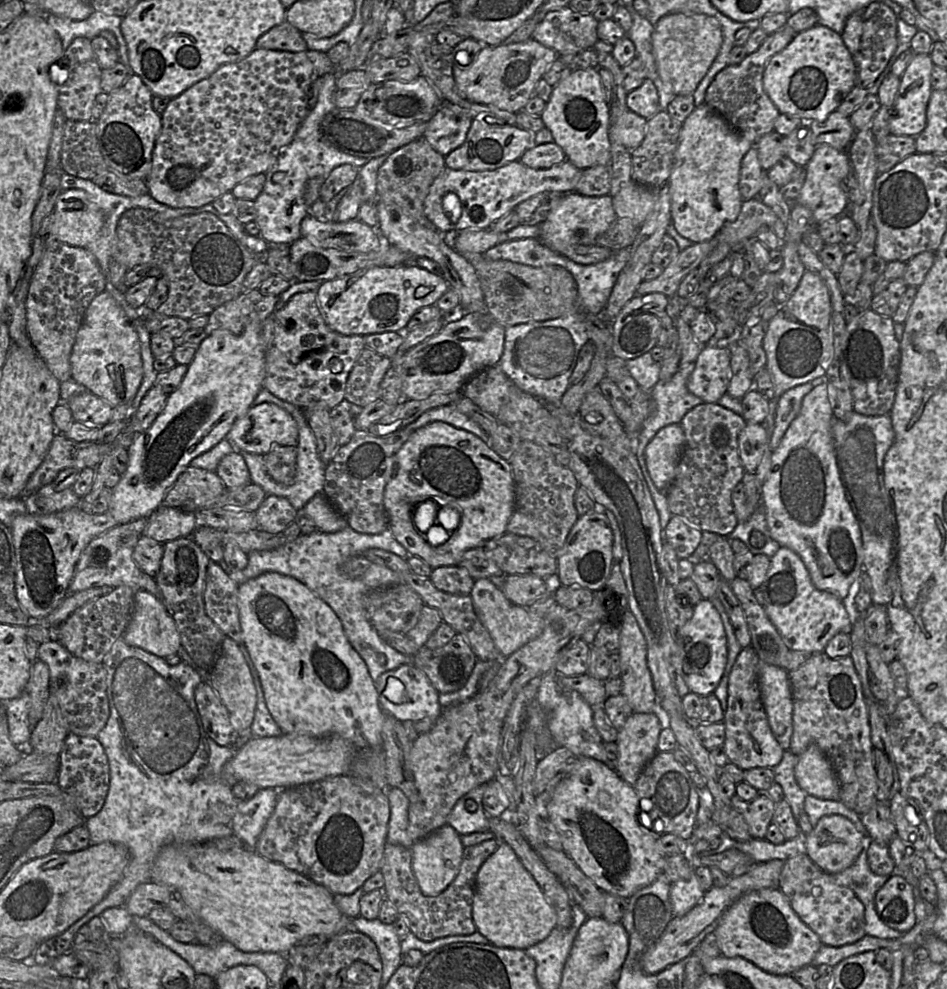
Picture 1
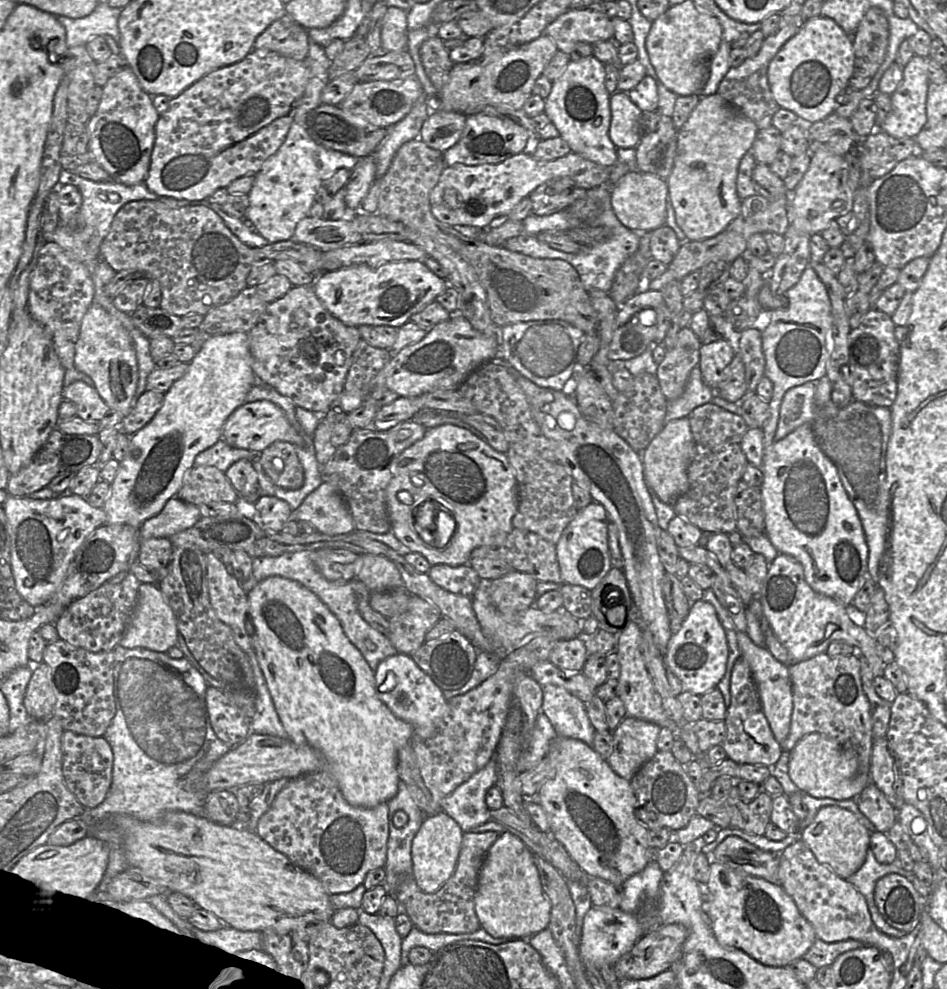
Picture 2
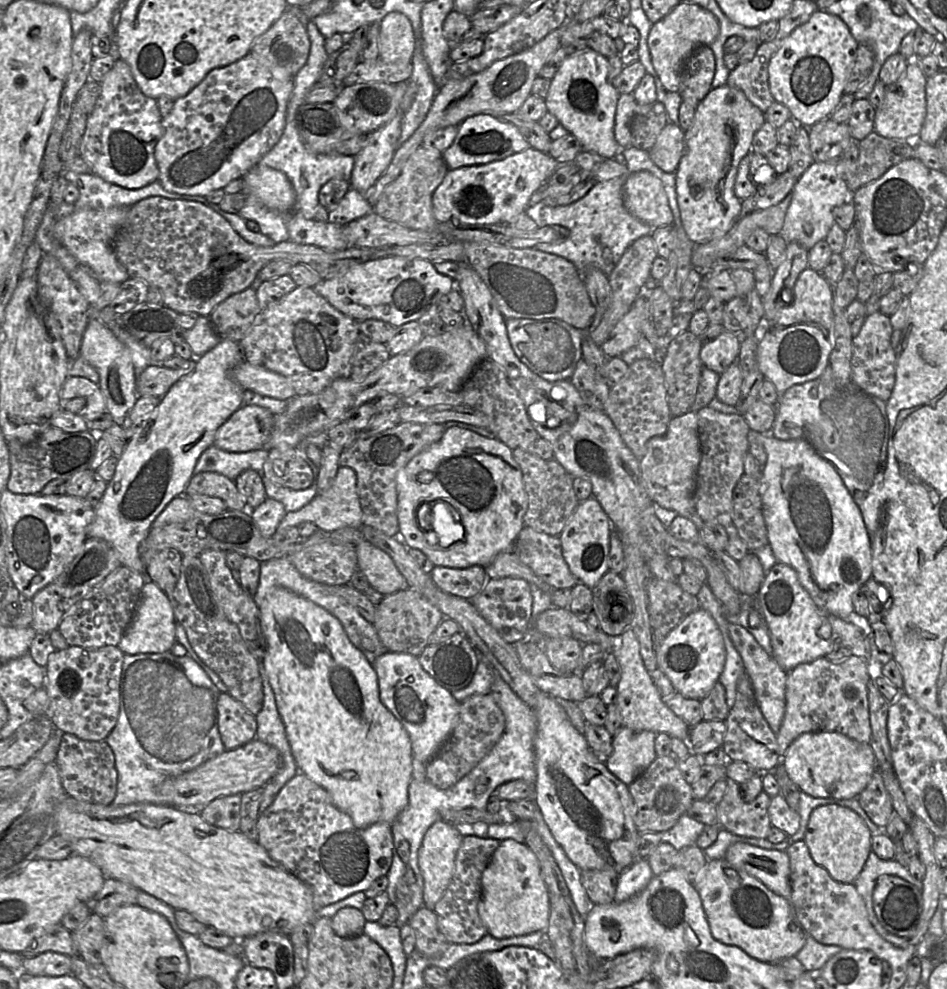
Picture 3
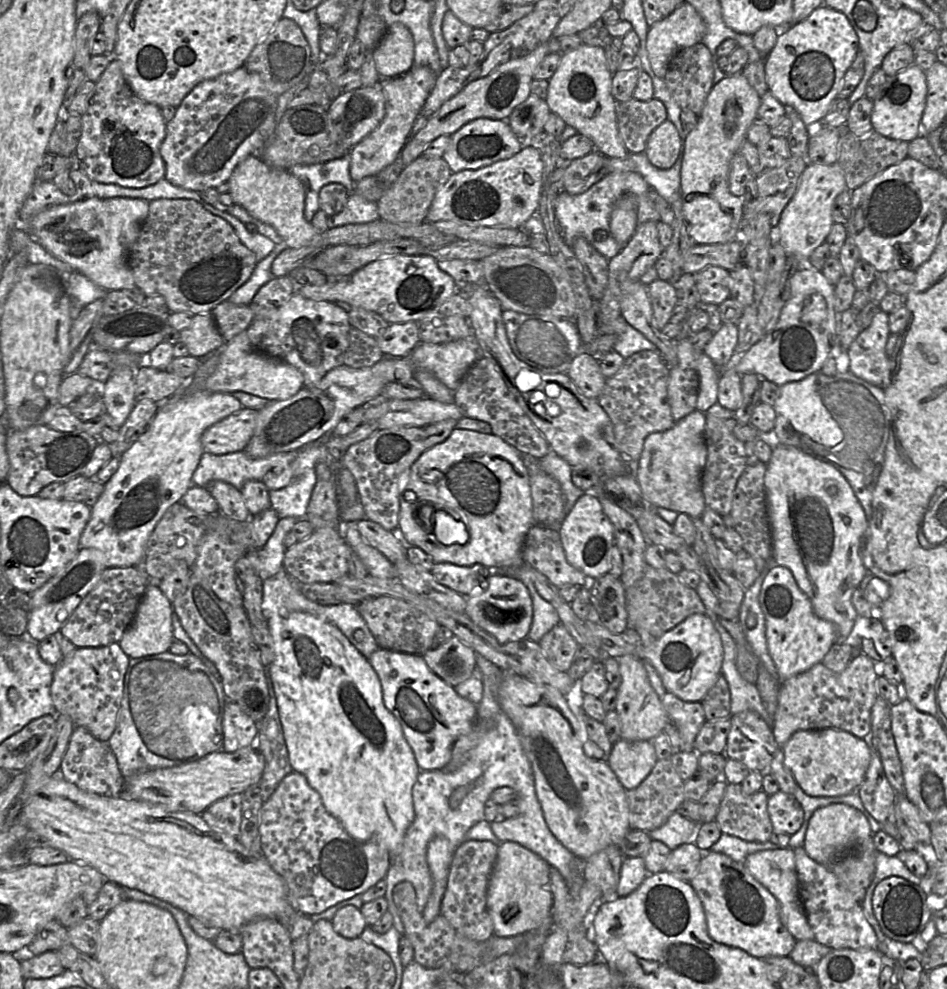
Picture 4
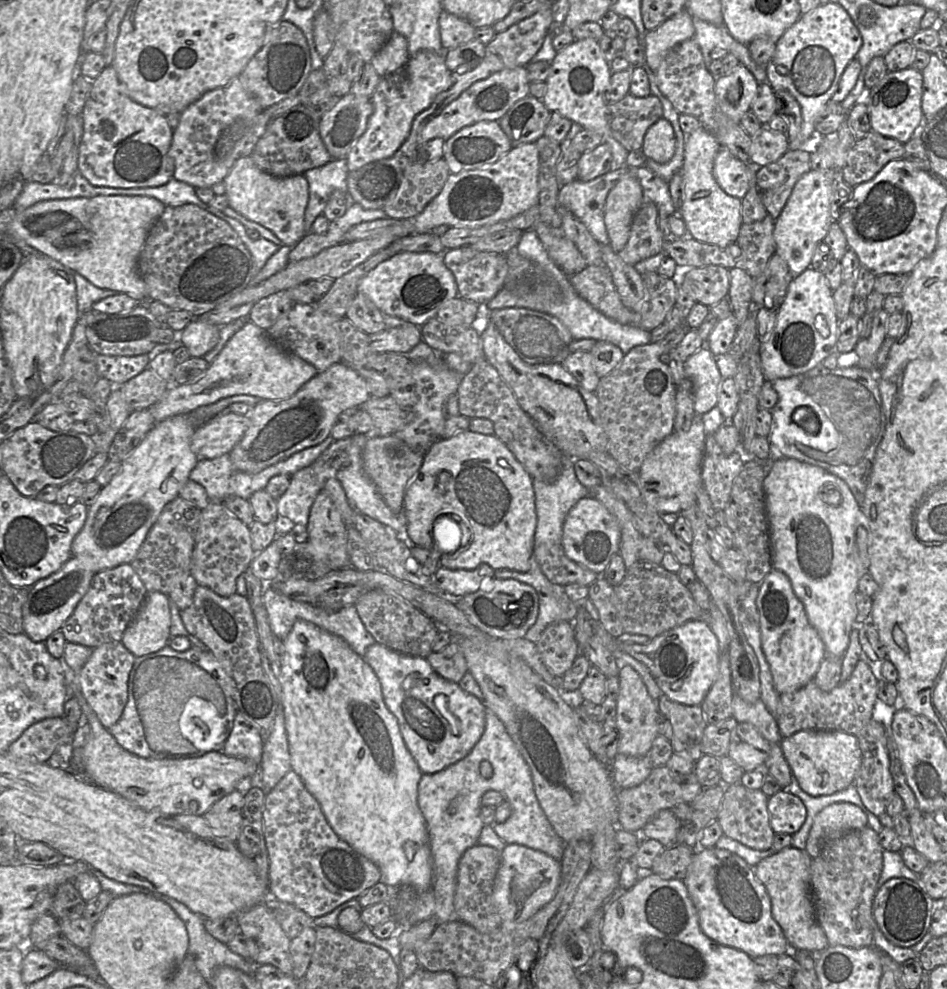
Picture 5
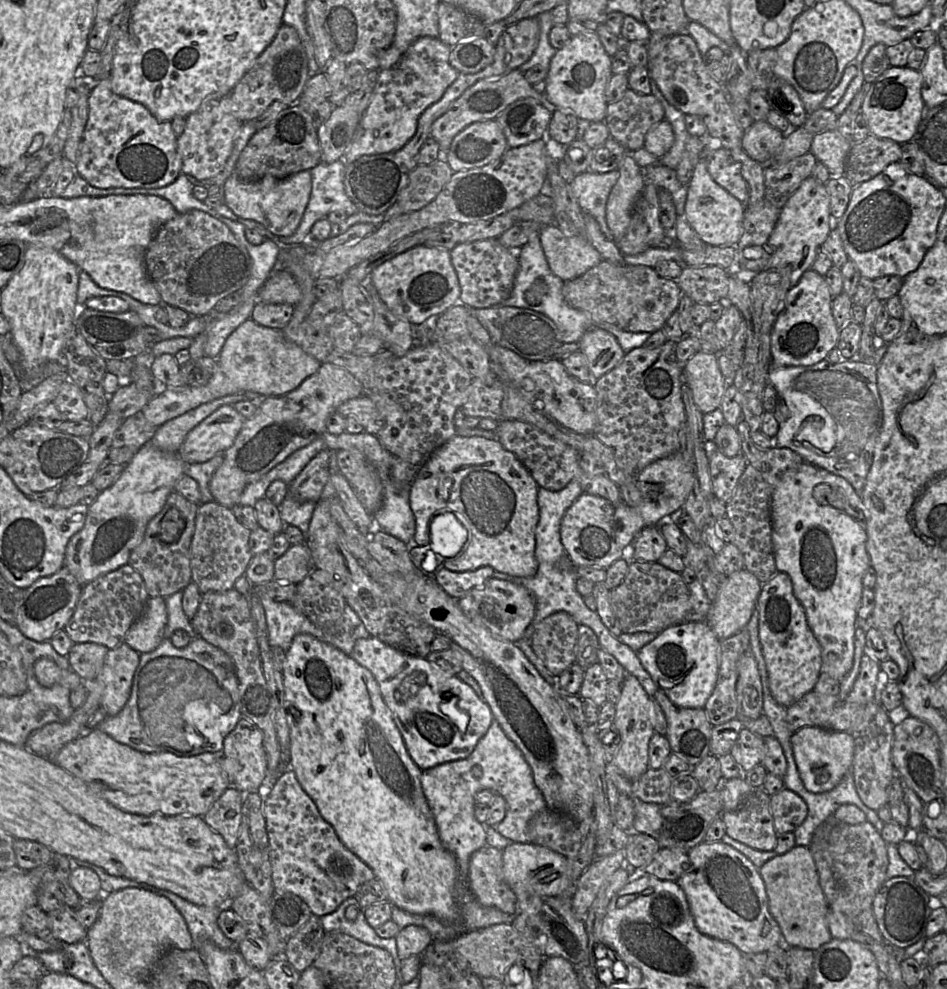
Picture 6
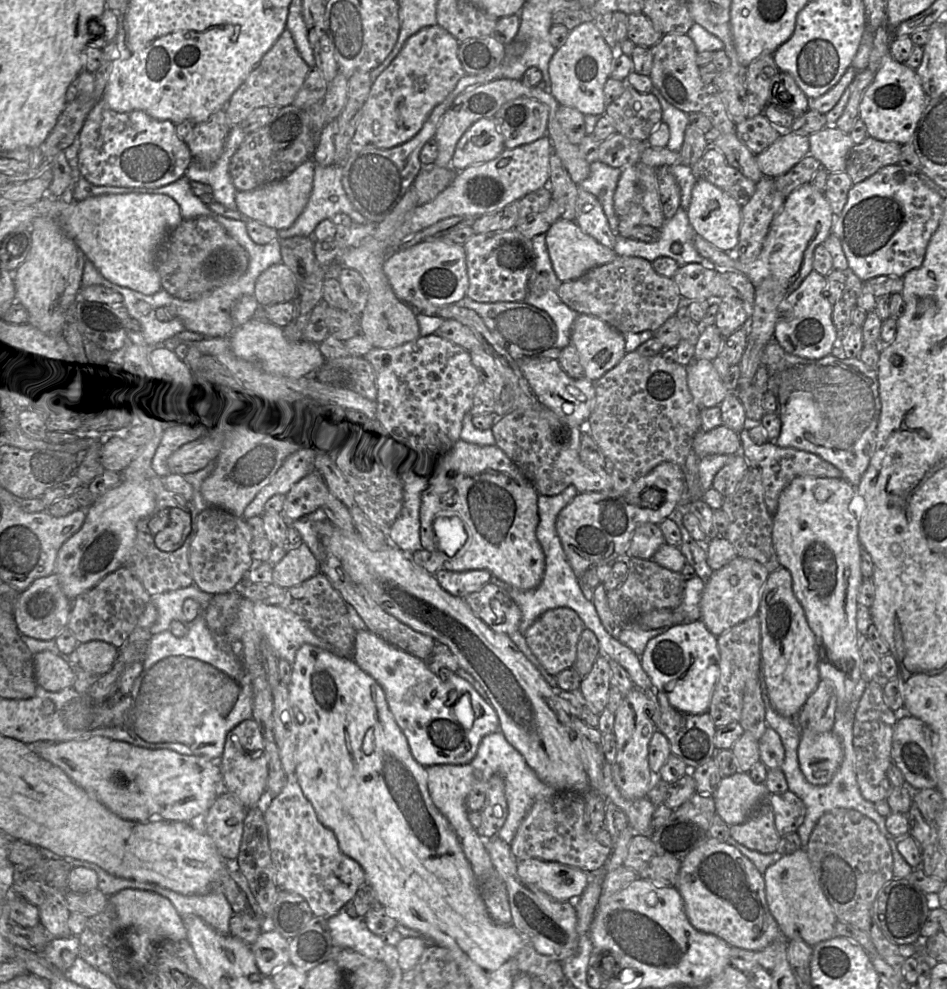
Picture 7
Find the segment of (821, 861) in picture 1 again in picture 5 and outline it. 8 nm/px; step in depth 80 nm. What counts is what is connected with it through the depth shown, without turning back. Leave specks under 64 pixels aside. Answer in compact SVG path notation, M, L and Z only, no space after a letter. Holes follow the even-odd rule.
M848 802L830 804L815 816L804 850L814 859L828 838L867 825L867 816L857 805Z

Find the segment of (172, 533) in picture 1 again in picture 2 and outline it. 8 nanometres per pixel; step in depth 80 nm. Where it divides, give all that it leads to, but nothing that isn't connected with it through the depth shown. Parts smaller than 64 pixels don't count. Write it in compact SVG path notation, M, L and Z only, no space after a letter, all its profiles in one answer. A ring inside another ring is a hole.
M172 497L160 513L146 520L139 528L139 545L151 538L169 538L173 534L192 527L201 515L191 503Z

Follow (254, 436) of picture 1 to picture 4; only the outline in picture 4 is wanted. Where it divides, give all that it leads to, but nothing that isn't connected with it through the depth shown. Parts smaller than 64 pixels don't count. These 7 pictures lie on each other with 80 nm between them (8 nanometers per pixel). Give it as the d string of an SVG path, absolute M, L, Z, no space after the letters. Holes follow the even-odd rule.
M242 407L207 428L201 436L204 453L224 455L245 450L253 435L257 415L257 410Z

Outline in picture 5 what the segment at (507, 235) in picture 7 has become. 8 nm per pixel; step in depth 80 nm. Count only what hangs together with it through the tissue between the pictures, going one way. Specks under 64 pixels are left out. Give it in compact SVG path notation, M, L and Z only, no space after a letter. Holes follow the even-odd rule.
M468 245L446 250L443 253L443 261L455 277L458 296L478 306L485 306L504 287L508 273L505 254L477 251Z

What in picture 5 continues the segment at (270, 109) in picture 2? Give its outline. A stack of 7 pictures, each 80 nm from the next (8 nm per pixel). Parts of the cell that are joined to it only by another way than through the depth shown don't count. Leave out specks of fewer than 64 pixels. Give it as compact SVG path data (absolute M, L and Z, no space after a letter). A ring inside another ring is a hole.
M240 78L232 79L228 84L202 95L181 112L178 126L173 130L169 156L174 160L173 178L190 184L194 188L209 188L222 182L235 161L241 157L241 151L247 144L247 134L263 111L259 102L242 85Z

